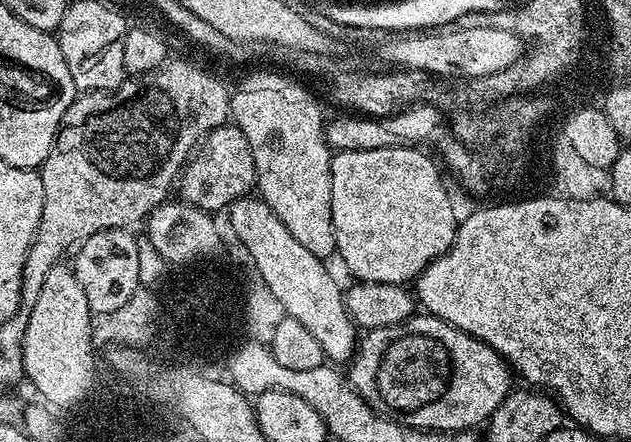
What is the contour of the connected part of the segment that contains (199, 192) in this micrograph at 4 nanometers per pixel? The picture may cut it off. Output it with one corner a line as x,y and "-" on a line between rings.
233,122
221,124
218,128
211,128
202,137
196,151
187,160
182,175
176,181
176,192
187,204
194,204
205,212
218,214
218,211
229,209
235,200
251,195
255,191
258,182
256,174
256,162
252,162
252,150
248,147
248,138
236,127

